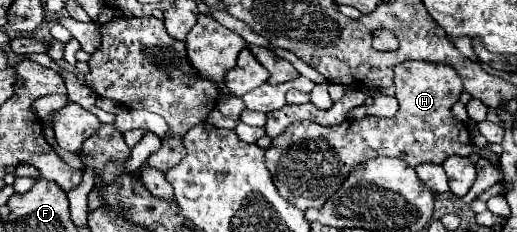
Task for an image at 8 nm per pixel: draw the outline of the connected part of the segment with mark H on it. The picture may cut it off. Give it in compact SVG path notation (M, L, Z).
M418 60L402 62L394 70L394 86L400 102L394 118L366 116L362 120L344 120L336 126L294 122L282 136L274 138L264 158L280 196L300 210L320 208L342 186L354 166L378 156L400 158L410 168L424 162L442 164L452 154L470 156L472 152L498 162L496 154L468 142L466 126L450 112L462 92L462 80L454 68Z

